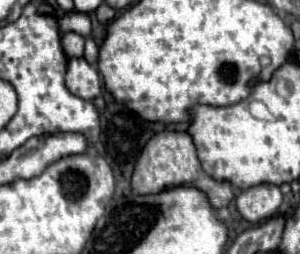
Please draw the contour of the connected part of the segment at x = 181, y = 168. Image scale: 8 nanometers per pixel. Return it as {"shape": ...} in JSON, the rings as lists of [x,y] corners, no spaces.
{"shape":[[[186,132],[154,134],[142,148],[142,154],[134,166],[130,186],[132,186],[132,194],[140,194],[140,196],[158,194],[162,190],[176,188],[176,186],[192,186],[196,190],[202,190],[208,196],[208,202],[212,204],[212,208],[216,208],[216,210],[228,206],[228,202],[234,196],[228,182],[216,182],[208,174],[204,174],[204,170],[198,162],[192,138]]]}

